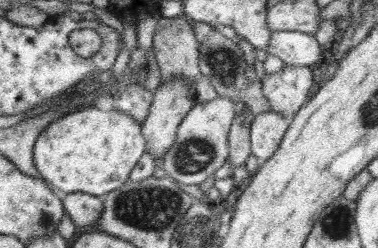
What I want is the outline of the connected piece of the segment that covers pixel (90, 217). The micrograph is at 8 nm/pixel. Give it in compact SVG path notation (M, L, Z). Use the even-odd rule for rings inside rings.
M72 192L62 195L63 207L79 231L93 230L95 222L103 211L102 200L98 196Z

